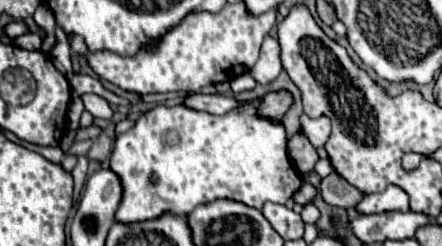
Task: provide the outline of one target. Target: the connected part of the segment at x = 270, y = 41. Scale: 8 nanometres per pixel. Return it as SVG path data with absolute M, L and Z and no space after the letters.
M267 36L261 46L261 56L249 72L257 82L269 84L271 80L275 80L279 76L281 70L283 70L283 66L279 60L279 42L275 38Z

